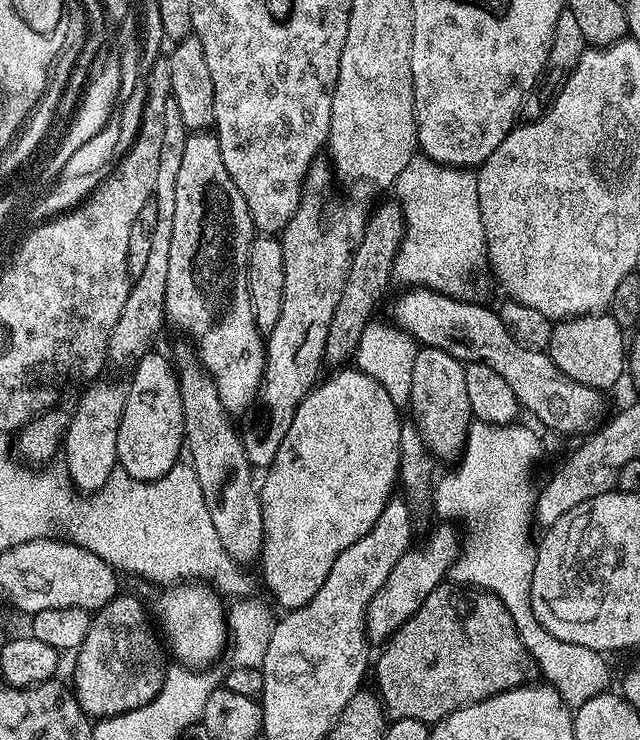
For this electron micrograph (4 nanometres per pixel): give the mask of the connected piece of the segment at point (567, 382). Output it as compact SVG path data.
M408 288L396 300L392 308L391 319L397 328L410 333L413 340L426 348L447 350L455 360L465 365L485 364L494 370L494 374L506 381L510 390L514 390L514 398L519 402L525 413L529 412L537 425L545 424L552 432L578 432L591 420L596 408L600 404L601 393L595 388L582 386L582 382L574 382L548 357L547 351L539 348L522 346L509 332L500 320L499 311L483 308L480 304L471 304L471 299L447 296L429 288Z

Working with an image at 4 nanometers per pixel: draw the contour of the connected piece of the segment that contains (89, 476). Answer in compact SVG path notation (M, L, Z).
M92 382L80 396L76 409L71 409L68 418L68 428L64 431L64 443L62 445L62 457L64 456L63 471L67 472L68 480L73 488L81 494L97 492L107 482L110 474L117 471L116 447L118 446L118 426L122 420L122 410L126 406L127 387L115 388L112 384L100 384Z

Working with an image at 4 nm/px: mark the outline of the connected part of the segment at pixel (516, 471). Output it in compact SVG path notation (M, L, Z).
M473 419L468 427L468 437L464 443L464 451L458 457L458 465L453 472L448 472L444 477L437 479L430 501L431 507L436 507L439 519L444 522L457 522L465 520L468 523L468 537L463 537L462 551L457 555L456 561L448 571L447 579L456 586L467 586L472 590L492 592L506 606L510 612L510 618L514 620L514 626L522 640L522 646L530 654L535 671L540 672L545 681L552 685L554 690L566 701L569 708L575 710L581 708L590 698L600 696L609 691L608 664L601 653L590 650L586 646L574 646L570 642L562 642L550 634L534 618L534 610L530 606L530 582L534 578L534 566L536 554L533 545L528 545L528 531L534 528L534 505L537 493L532 492L528 485L528 471L536 464L536 459L544 452L544 444L540 436L535 432L535 427L527 428L521 422L513 422L509 425L487 424L478 419Z

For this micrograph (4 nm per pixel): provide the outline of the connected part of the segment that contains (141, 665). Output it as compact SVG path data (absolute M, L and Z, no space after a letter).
M117 594L113 600L106 602L106 606L96 609L90 630L86 630L86 642L82 642L82 646L74 653L76 669L70 681L80 709L87 716L117 716L141 708L156 697L164 681L166 663L165 649L158 636L156 641L155 635L157 633L149 609L147 612L143 602L136 596Z

